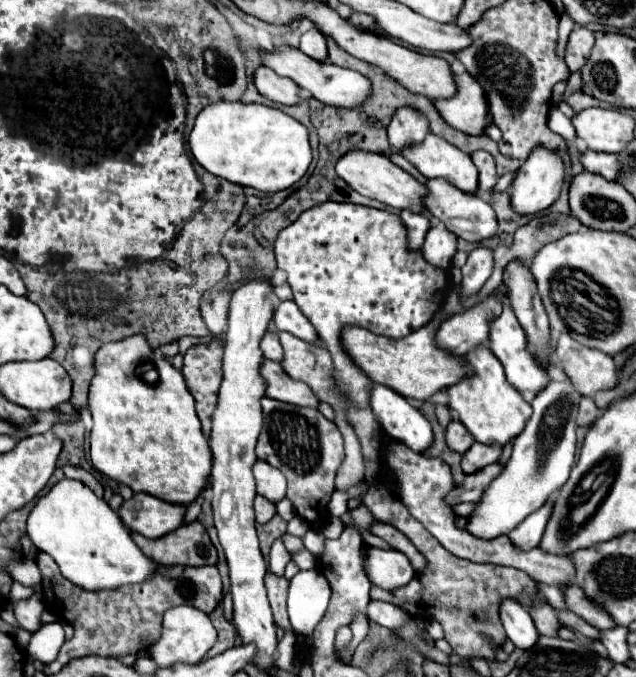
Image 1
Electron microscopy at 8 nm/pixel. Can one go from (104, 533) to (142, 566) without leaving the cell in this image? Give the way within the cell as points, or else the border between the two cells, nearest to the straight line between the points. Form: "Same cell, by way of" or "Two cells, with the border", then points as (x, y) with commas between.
Same cell, by way of (123, 546)

